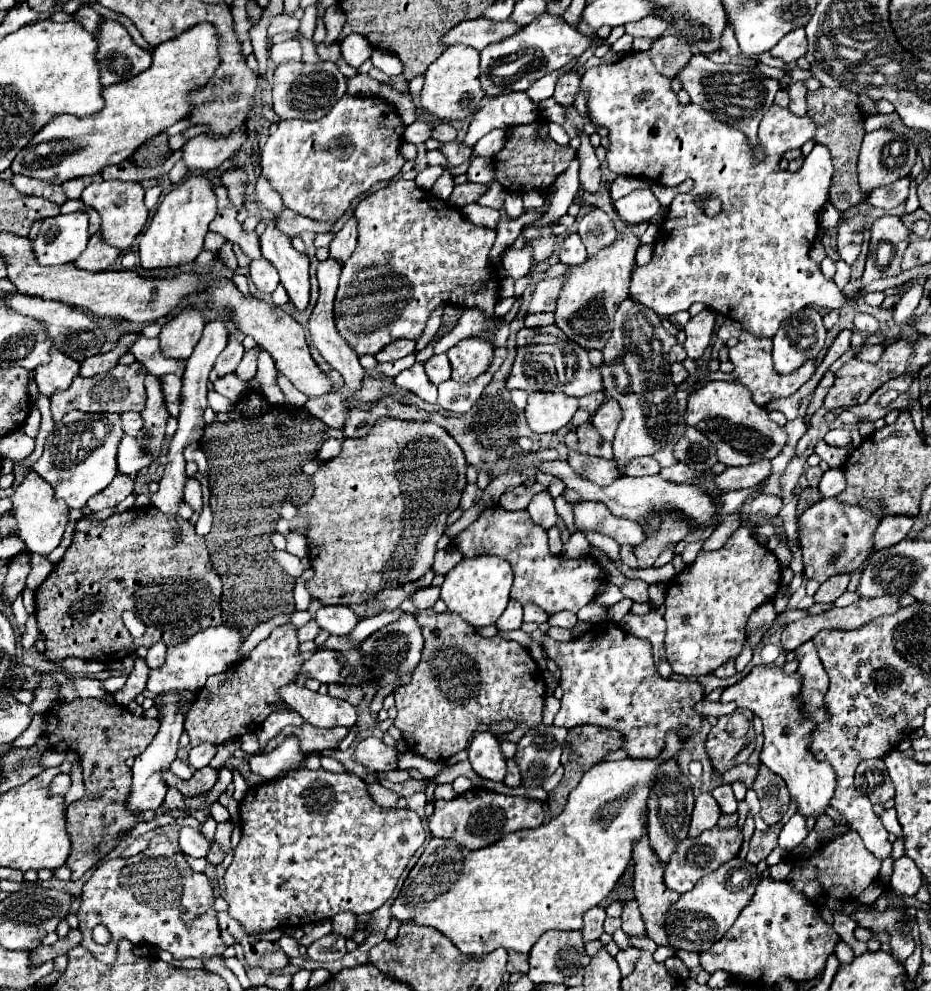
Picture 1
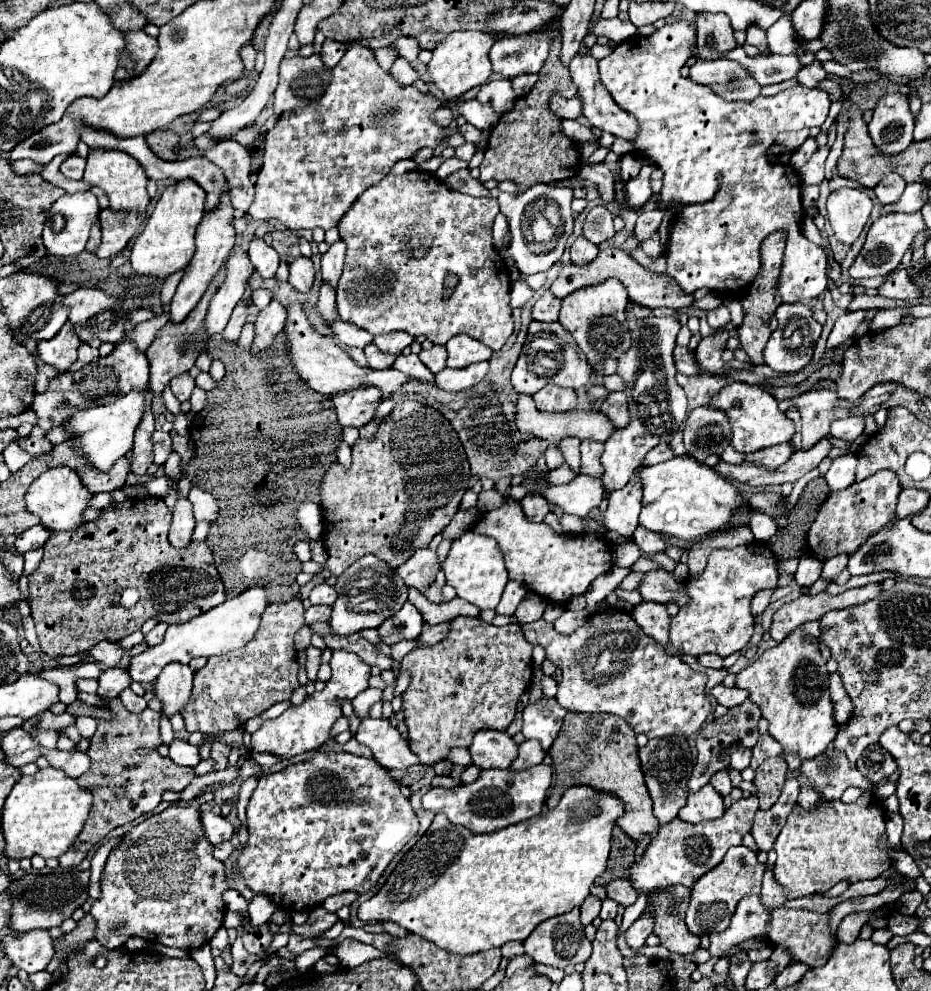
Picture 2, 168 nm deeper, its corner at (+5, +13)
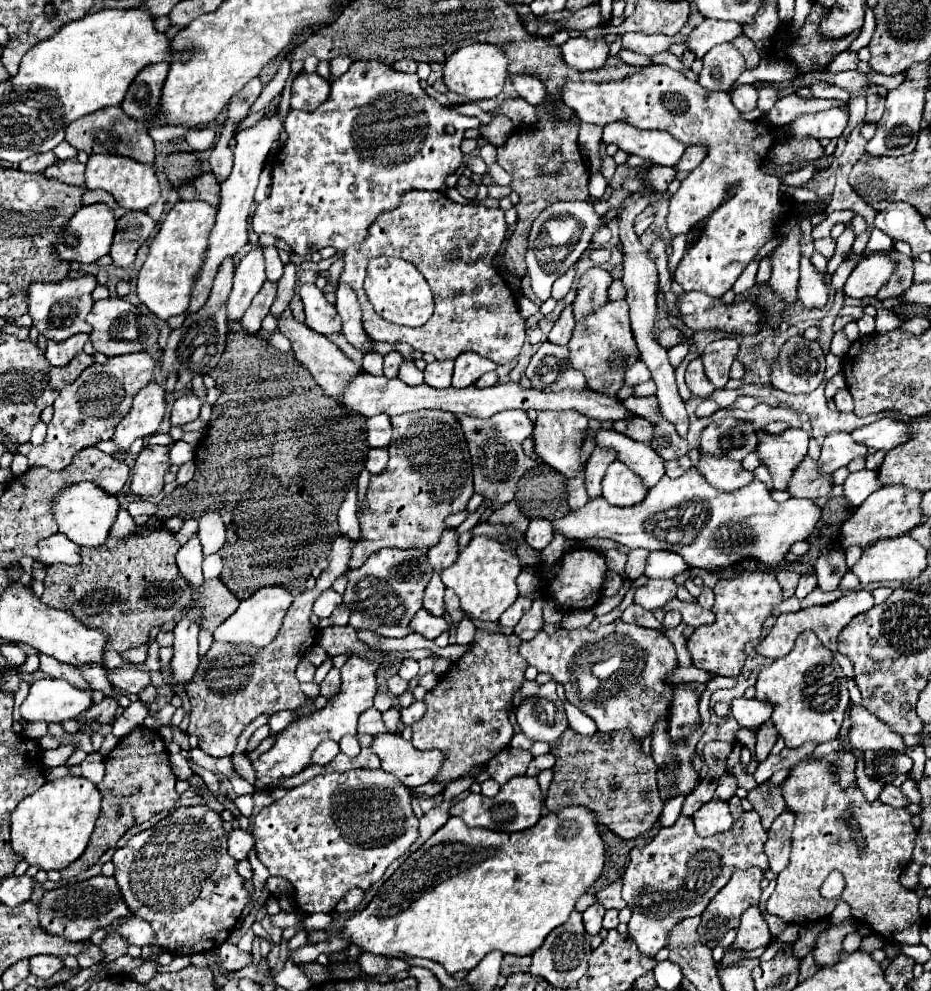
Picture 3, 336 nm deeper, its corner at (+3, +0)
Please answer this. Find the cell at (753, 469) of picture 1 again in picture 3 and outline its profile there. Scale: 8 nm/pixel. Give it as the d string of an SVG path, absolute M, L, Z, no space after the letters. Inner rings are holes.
M806 457L794 471L794 477L790 479L790 485L788 485L788 493L798 499L802 499L802 497L818 499L818 497L828 497L832 487L834 487L832 475L824 477L818 471L818 463L814 459Z

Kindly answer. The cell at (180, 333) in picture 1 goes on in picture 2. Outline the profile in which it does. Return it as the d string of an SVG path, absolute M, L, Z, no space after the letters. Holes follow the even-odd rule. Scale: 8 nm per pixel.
M226 186L226 194L222 196L222 204L210 212L210 214L204 214L198 230L196 230L196 252L176 288L176 294L170 302L170 310L168 310L168 316L170 316L170 322L172 324L180 324L190 312L192 308L196 308L196 304L200 302L202 294L206 292L208 284L212 282L212 278L216 276L216 272L220 270L220 266L224 264L224 260L228 258L228 254L232 252L232 246L234 246L234 228L232 228L232 222L234 220L234 208L230 204L230 196L228 196L228 186Z

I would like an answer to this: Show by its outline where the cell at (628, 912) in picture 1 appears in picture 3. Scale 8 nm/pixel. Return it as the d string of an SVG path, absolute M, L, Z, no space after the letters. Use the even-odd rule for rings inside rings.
M618 879L618 881L610 883L608 887L600 889L594 897L596 897L606 909L618 909L618 911L620 911L620 909L626 907L626 901L622 899L620 891L622 891L622 885L620 885L620 879Z

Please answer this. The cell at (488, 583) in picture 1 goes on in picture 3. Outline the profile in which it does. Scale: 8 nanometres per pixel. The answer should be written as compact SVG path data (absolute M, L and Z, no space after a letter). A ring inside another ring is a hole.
M474 537L470 545L460 553L458 561L442 571L442 583L456 591L466 615L498 623L500 615L518 599L516 577L520 571L522 567L514 551L506 551L496 539Z

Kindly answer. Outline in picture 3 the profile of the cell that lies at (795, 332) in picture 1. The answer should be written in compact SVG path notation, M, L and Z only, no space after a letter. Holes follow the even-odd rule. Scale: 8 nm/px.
M790 337L772 365L772 387L794 395L812 393L824 379L824 365L826 355L816 341Z

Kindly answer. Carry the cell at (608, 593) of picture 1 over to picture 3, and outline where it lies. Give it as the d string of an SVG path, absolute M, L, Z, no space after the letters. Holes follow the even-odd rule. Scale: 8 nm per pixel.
M650 579L646 585L634 591L634 603L648 611L654 611L672 601L676 597L676 589L678 587L674 579Z

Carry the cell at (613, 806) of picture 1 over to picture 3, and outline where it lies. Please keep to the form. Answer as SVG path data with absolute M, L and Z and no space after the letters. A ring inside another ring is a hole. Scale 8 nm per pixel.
M566 807L560 813L548 813L544 817L540 817L540 821L520 833L496 833L496 831L488 831L488 829L480 829L480 827L468 827L464 825L464 821L460 821L460 817L450 817L446 821L444 827L440 827L420 849L416 849L396 871L394 875L382 883L382 887L378 889L378 893L374 895L374 899L358 913L354 913L354 917L346 919L342 925L342 937L350 943L354 943L362 953L374 953L374 955L382 955L388 959L398 959L398 957L426 957L432 959L440 965L444 965L444 969L454 975L456 971L470 971L474 969L490 951L502 951L502 953L512 953L512 955L530 955L534 953L542 941L546 939L546 935L562 925L568 915L574 909L574 903L580 895L584 895L588 891L588 887L600 877L602 867L604 867L604 841L600 839L600 833L596 829L596 815L590 813L584 807Z

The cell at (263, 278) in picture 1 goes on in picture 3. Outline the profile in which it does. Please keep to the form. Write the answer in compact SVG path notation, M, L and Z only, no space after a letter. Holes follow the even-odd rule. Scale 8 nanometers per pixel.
M266 247L264 257L266 257L266 277L270 281L278 281L282 277L282 267L284 267L284 263L278 257L278 249L276 247Z

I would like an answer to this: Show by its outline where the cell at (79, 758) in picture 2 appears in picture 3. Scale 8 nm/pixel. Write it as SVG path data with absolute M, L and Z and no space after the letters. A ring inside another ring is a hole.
M92 753L82 763L82 777L90 779L94 785L98 785L104 779L104 757L100 753Z

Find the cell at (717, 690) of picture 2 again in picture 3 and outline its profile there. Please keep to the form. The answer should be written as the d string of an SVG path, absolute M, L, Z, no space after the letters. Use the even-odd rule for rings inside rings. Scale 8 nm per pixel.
M734 699L730 711L732 717L746 729L756 729L772 717L772 705L758 699Z

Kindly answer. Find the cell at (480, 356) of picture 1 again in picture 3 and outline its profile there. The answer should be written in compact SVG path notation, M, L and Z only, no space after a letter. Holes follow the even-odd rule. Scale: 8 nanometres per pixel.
M466 351L462 355L456 357L456 367L454 367L454 377L452 377L452 387L456 389L464 389L474 385L484 373L494 371L496 365L484 357L480 357L478 353Z

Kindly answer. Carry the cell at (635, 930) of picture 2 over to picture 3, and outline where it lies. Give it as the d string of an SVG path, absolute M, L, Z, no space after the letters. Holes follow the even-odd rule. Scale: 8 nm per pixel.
M756 811L742 813L734 823L732 829L724 833L716 833L712 837L698 837L694 831L694 823L690 817L680 815L678 821L672 827L662 827L654 839L644 845L642 849L632 849L630 851L630 865L622 877L624 887L622 887L622 897L632 909L632 919L628 923L628 933L636 941L638 949L642 953L648 953L648 957L654 957L660 949L666 947L668 943L668 933L672 927L686 919L686 917L696 917L702 915L702 911L708 907L712 897L730 881L732 873L736 869L748 869L750 865L760 867L762 855L764 853L764 843L766 843L766 831L760 825L760 815Z

